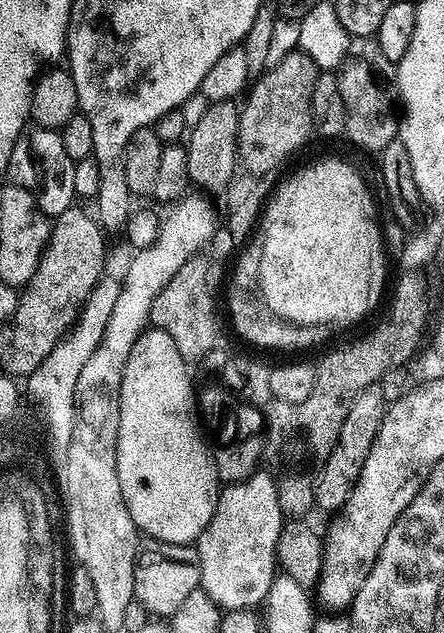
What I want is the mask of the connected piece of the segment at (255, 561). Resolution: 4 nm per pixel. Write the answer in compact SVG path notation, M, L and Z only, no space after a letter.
M266 470L227 483L219 491L212 522L198 535L201 589L219 609L257 609L265 601L276 575L278 539L284 523L274 477Z

